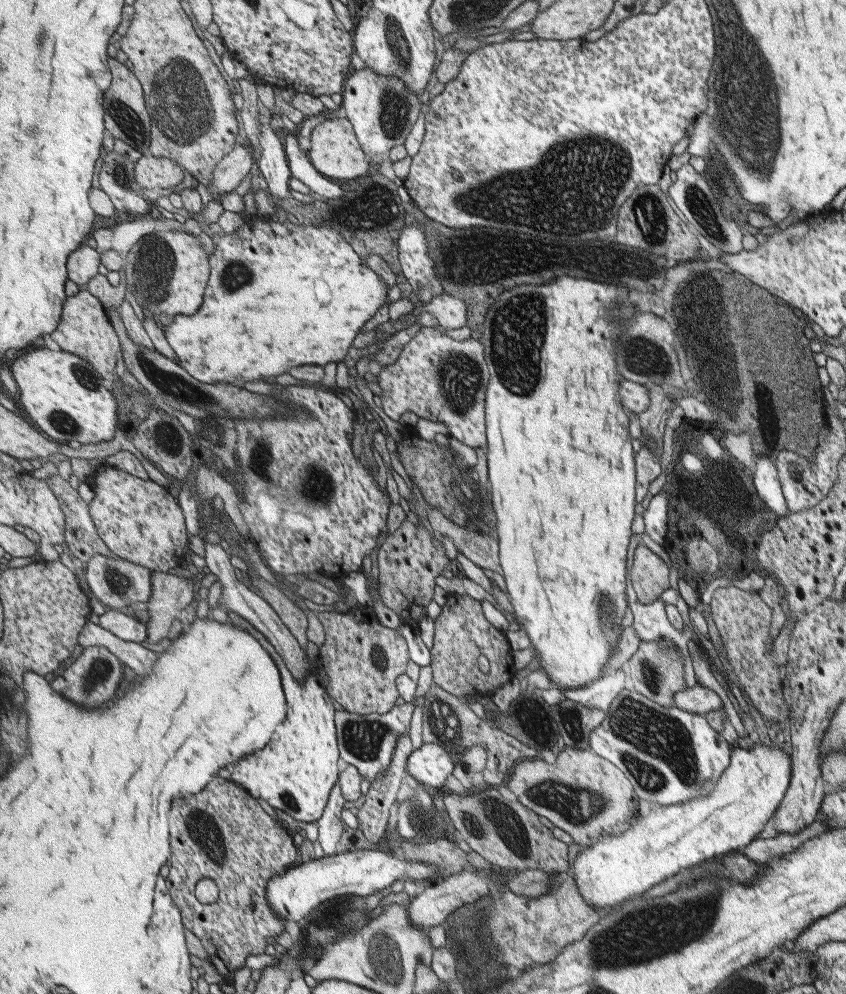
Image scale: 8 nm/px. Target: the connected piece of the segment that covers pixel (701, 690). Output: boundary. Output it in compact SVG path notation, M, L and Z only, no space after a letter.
M700 684L677 692L674 695L673 706L684 712L706 715L708 712L723 709L722 698L717 692Z

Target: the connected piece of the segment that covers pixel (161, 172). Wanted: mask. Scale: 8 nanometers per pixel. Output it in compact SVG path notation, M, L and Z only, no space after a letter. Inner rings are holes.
M143 156L136 167L138 182L144 189L174 188L184 182L185 168L173 158Z

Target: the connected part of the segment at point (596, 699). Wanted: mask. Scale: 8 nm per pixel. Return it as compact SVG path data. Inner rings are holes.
M618 669L584 687L564 689L563 695L565 698L580 703L585 707L606 711L615 701L618 693L627 688L626 682L629 682L629 678L626 678L626 674L621 669Z

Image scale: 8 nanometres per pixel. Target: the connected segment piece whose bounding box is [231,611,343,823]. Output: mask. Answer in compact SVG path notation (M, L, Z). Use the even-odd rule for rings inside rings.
M231 611L231 622L260 639L275 658L283 674L289 706L287 721L279 726L271 744L231 766L232 780L256 797L265 799L274 808L291 815L295 823L316 823L324 816L331 794L341 782L343 756L337 723L337 712L341 706L318 675L309 674L304 682L297 679L274 644L247 618Z

